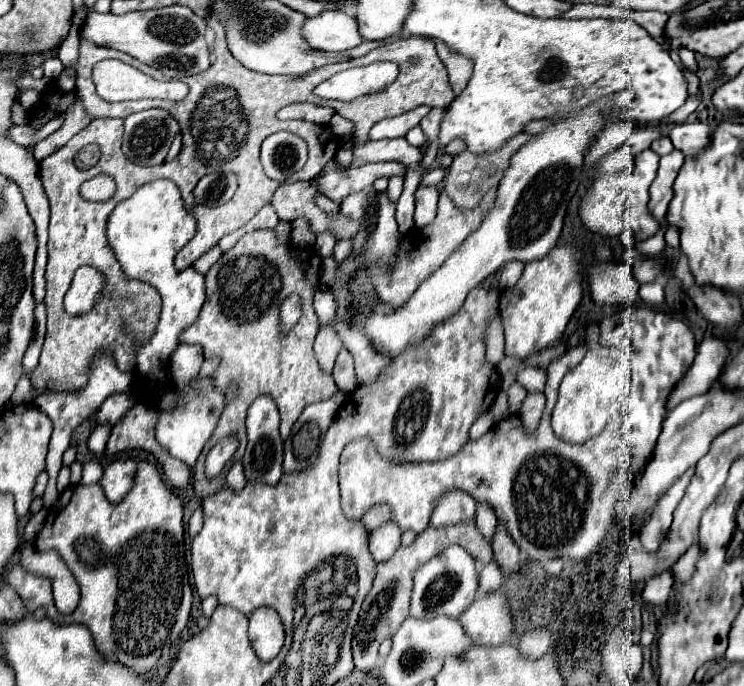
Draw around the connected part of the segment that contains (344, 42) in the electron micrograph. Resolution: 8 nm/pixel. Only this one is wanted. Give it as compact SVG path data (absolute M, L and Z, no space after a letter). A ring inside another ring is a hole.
M321 11L303 23L301 35L317 51L345 51L363 41L355 19L343 11Z

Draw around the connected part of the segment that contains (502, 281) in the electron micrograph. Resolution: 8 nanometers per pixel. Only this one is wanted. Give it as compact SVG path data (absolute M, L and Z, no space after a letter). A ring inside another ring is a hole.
M519 261L507 263L507 265L501 269L501 275L499 275L499 289L513 287L513 285L519 281L521 271L523 271L523 263L519 263Z

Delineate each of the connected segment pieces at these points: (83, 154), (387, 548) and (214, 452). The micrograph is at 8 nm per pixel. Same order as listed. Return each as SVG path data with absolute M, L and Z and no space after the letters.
M87 145L75 156L75 165L79 169L89 169L99 161L99 149L97 145Z
M391 523L371 531L369 533L369 551L371 551L373 559L385 561L387 557L391 557L395 553L395 549L399 547L399 539L401 539L401 533Z
M229 435L223 441L219 441L215 447L211 447L211 451L207 453L207 459L205 459L207 479L215 479L223 473L223 465L227 465L227 461L231 461L237 447L239 447L239 441L235 435Z

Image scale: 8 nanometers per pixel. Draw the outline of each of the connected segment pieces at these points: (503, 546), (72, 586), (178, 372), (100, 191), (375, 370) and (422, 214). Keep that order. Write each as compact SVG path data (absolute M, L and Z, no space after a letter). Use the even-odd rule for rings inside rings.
M499 521L493 535L493 559L503 567L505 573L515 573L521 567L519 547L509 537L505 525Z
M25 545L21 547L21 565L31 573L52 580L54 604L60 613L70 614L76 609L80 590L63 559L59 559L57 551L39 553L33 545Z
M187 343L179 345L177 351L171 355L171 365L169 365L173 383L175 385L183 385L189 379L197 377L203 359L205 359L203 357L203 347L187 345Z
M97 175L80 187L81 196L87 201L103 202L115 193L115 181L109 175Z
M333 321L331 323L335 333L341 337L343 347L353 355L355 359L355 373L361 385L371 385L379 379L379 375L389 367L391 357L385 353L379 353L369 337L357 327L347 321Z
M421 185L417 189L417 193L415 193L415 215L413 215L417 227L429 225L435 219L437 197L439 197L439 191L435 187Z

